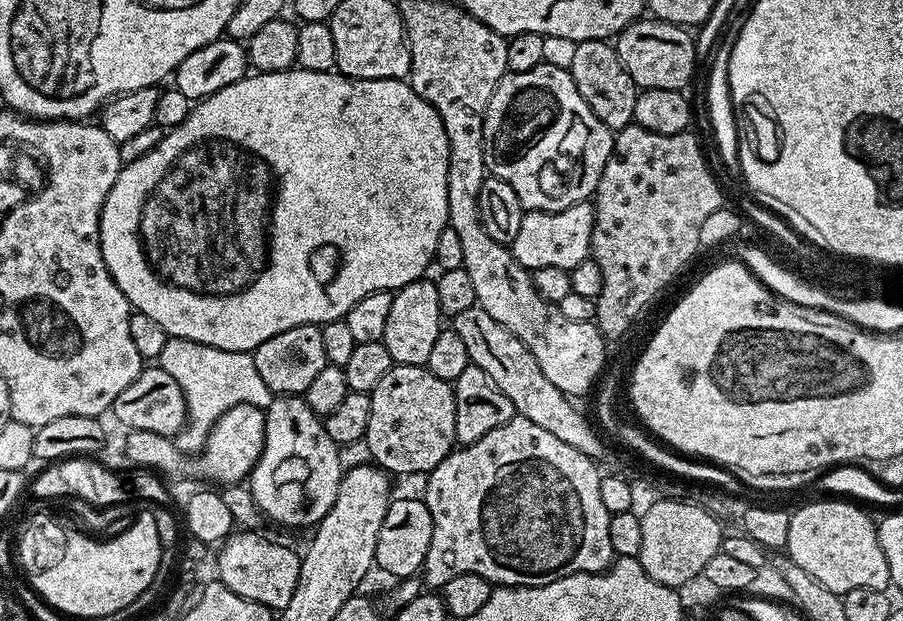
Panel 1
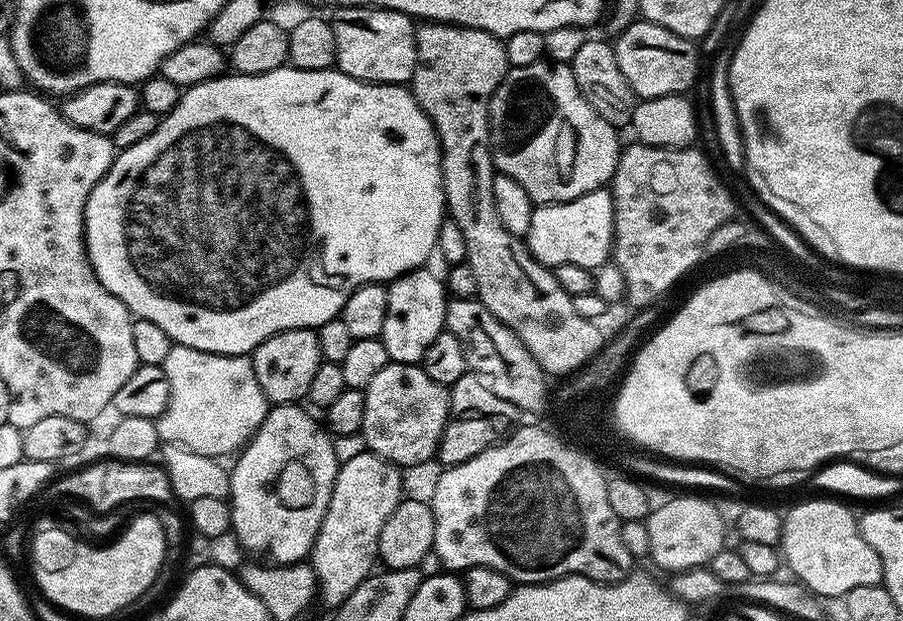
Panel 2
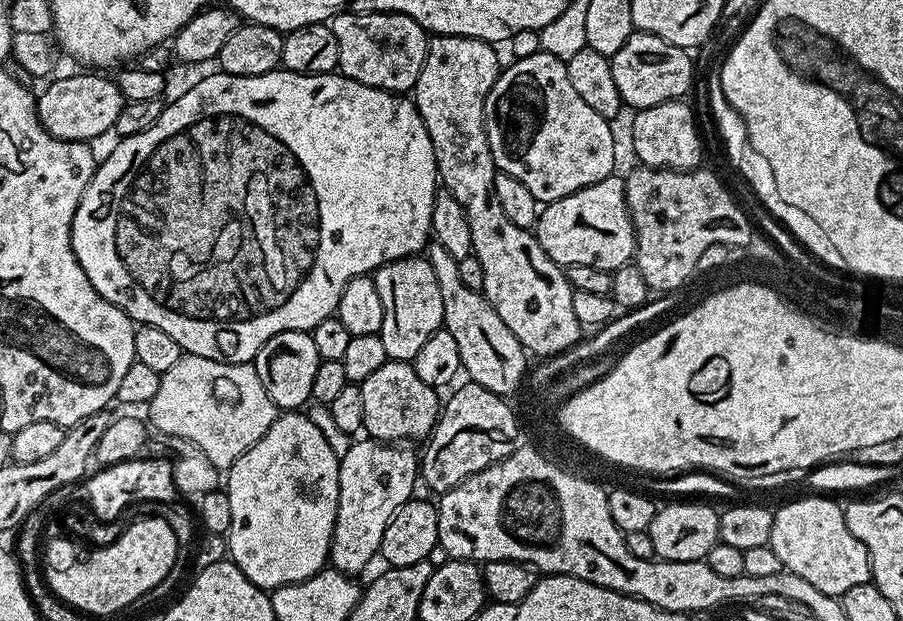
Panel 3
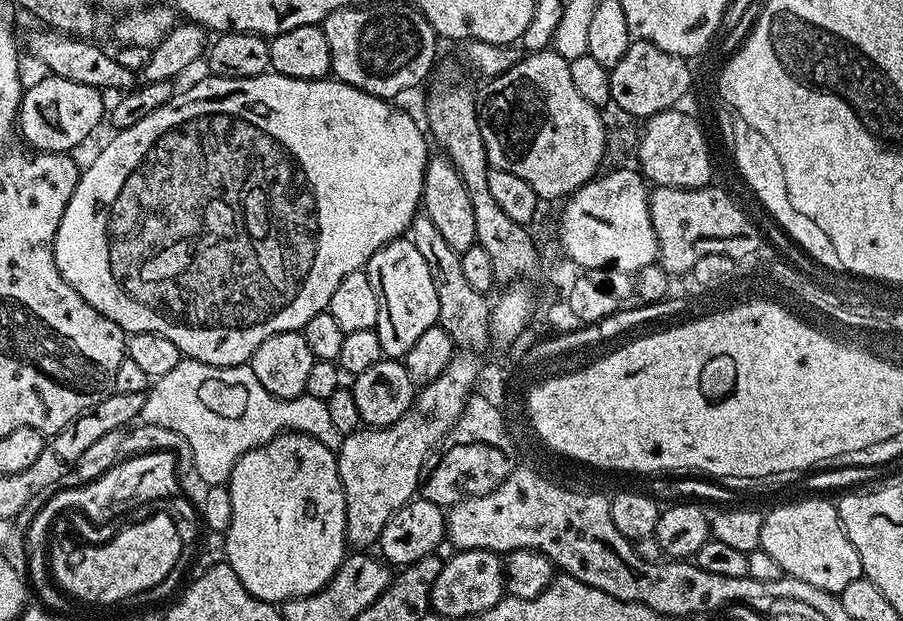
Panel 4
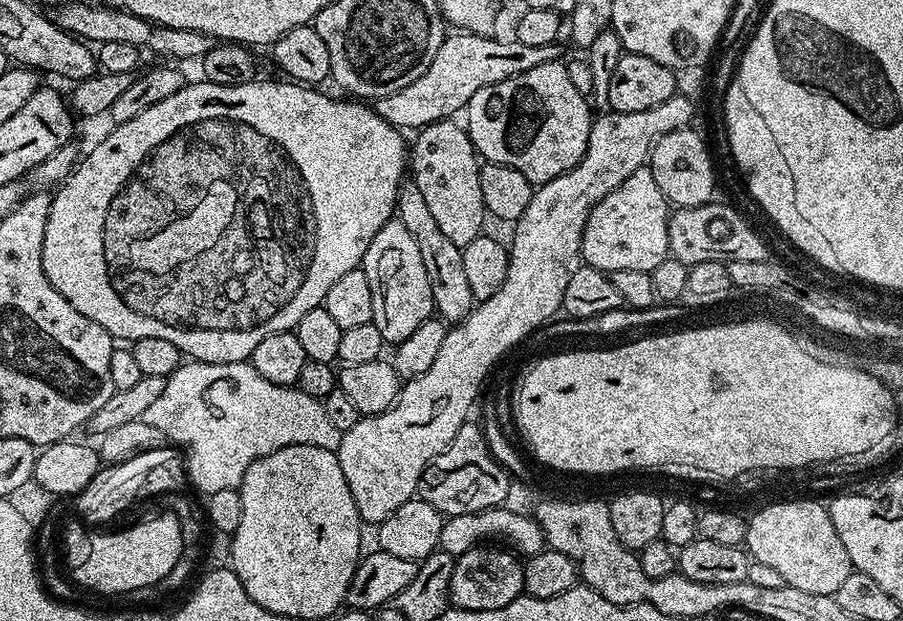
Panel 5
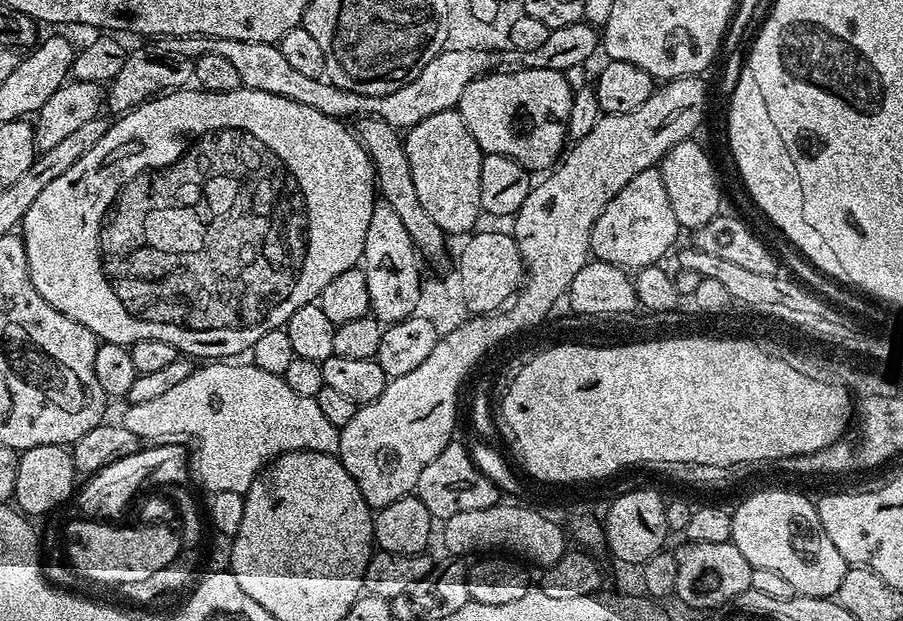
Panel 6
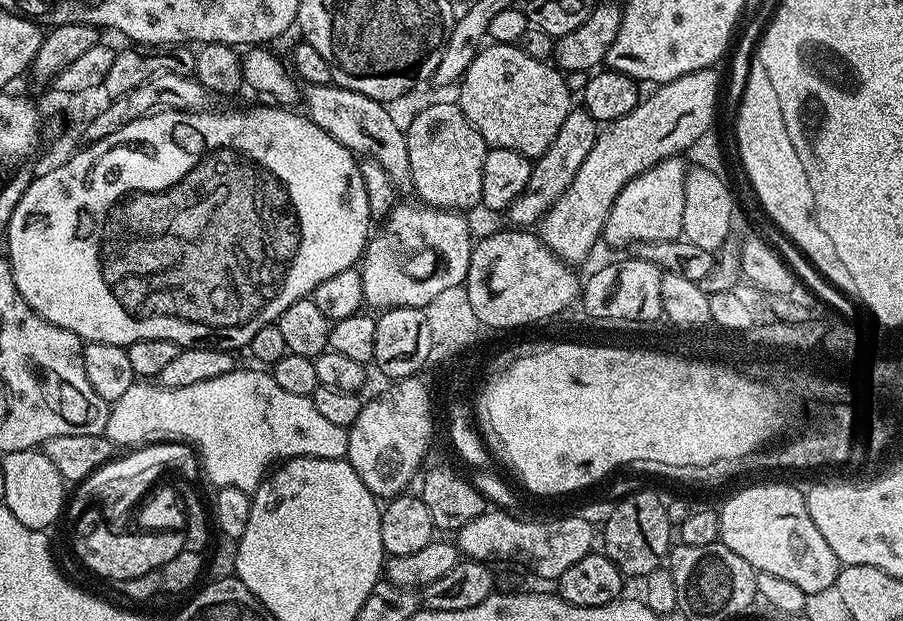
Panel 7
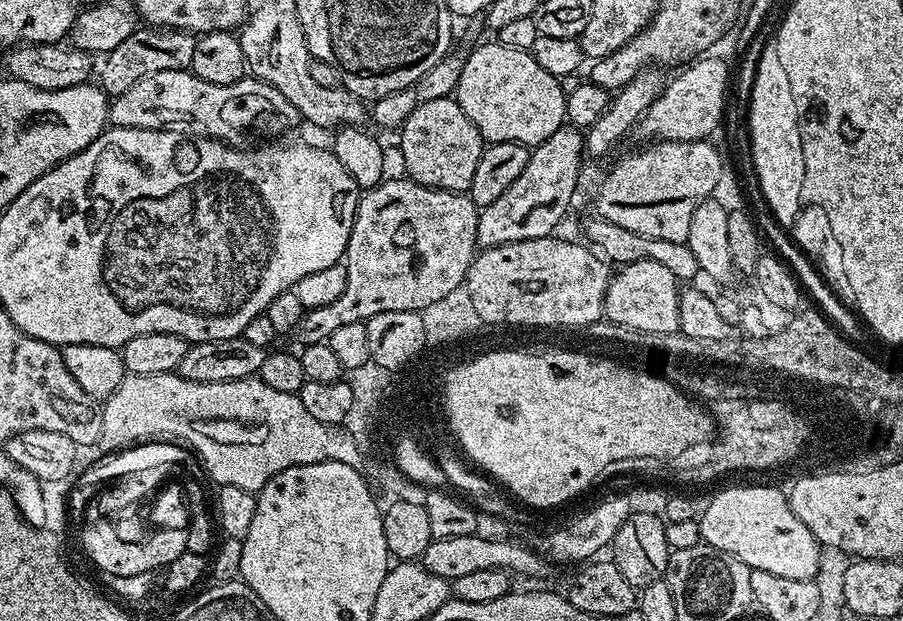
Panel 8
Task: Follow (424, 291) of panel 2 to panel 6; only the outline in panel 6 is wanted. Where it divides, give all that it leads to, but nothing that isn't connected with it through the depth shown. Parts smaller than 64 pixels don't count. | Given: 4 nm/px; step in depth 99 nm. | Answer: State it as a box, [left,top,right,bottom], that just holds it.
[362,199,422,324]

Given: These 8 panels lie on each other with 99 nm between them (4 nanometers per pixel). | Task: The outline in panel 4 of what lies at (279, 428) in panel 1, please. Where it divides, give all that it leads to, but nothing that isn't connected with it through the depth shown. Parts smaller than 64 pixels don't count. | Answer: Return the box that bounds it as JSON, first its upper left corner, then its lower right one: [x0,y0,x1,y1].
[224,432,348,605]

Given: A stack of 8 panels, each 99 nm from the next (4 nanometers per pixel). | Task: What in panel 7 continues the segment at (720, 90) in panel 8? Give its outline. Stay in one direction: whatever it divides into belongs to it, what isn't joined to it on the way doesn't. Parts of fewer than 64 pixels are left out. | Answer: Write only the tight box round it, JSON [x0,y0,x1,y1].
[538,67,720,266]

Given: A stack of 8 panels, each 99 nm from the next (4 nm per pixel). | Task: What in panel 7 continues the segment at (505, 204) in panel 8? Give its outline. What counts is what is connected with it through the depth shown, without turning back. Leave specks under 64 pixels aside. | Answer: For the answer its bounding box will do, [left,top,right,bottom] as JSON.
[507,106,600,228]

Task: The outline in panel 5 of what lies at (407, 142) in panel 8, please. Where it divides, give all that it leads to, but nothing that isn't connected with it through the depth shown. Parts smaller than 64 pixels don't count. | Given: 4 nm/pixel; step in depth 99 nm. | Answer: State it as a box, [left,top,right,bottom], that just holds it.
[410,118,486,250]

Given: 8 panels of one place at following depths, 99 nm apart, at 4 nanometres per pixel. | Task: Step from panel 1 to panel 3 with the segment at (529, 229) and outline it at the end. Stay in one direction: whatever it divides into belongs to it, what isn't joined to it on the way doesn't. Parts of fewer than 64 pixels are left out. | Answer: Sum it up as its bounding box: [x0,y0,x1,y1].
[534,174,636,273]

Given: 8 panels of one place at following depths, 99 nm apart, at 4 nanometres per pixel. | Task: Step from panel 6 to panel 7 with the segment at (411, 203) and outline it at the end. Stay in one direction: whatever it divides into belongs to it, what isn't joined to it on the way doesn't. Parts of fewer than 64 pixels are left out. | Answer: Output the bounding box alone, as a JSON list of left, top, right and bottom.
[302,84,412,189]

